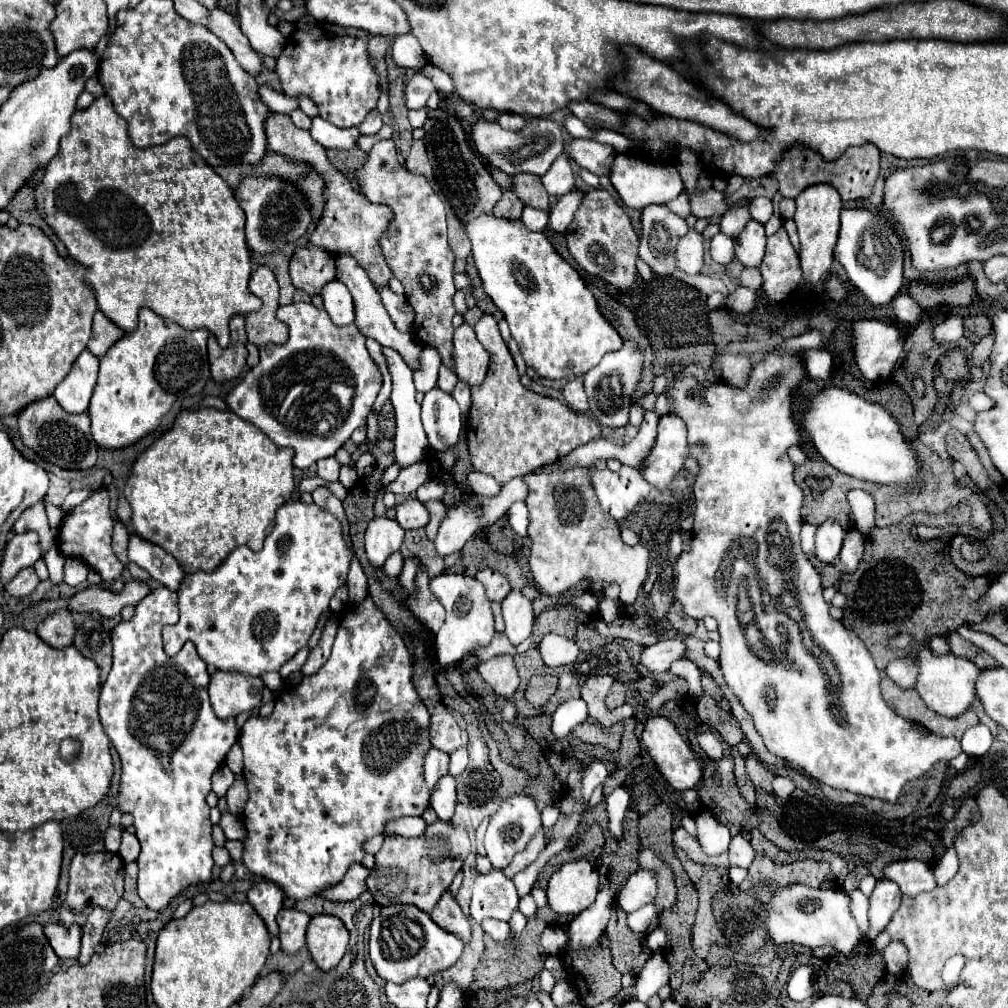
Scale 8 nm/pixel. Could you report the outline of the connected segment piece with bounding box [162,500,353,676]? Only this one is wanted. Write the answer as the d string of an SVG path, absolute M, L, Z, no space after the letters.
M289 500L277 510L275 528L265 538L259 552L241 546L235 548L235 552L231 552L211 574L195 572L185 576L185 584L181 584L181 592L177 592L181 620L162 630L165 652L173 656L187 640L191 640L201 660L217 670L245 672L251 676L261 676L271 670L279 672L287 660L307 646L319 618L329 612L329 600L347 580L351 558L353 552L345 540L343 526L333 512L321 510L315 502L305 504L301 500Z

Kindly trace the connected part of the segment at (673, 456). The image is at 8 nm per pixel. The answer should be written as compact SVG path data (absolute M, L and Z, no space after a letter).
M675 414L661 416L657 442L641 468L645 480L655 488L665 490L675 474L683 470L685 458L689 458L685 422Z

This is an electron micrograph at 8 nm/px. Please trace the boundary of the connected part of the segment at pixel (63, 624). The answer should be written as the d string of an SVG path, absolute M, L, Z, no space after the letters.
M67 608L55 610L53 614L45 616L37 626L37 634L53 648L71 646L73 632L75 632L75 622L73 622L73 616Z

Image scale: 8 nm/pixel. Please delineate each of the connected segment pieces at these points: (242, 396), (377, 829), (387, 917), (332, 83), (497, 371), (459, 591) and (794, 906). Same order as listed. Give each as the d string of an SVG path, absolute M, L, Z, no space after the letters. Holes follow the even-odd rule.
M291 302L279 306L277 318L289 326L289 340L281 346L267 344L259 348L259 364L249 368L239 384L225 396L225 402L231 412L243 420L257 426L267 434L277 446L287 446L295 450L293 464L301 470L307 470L321 458L333 456L357 428L367 426L367 416L373 410L375 398L381 390L381 372L365 348L365 336L357 330L355 324L335 326L329 320L329 314L323 308L315 308L309 302ZM319 420L327 420L331 430L325 436L319 436L315 426Z
M367 596L361 604L353 604L351 608L347 608L341 616L341 624L339 624L339 632L335 636L335 644L331 650L329 660L325 662L325 666L313 674L313 676L303 676L303 680L297 686L289 686L281 692L281 696L275 700L275 708L267 718L261 718L259 714L253 714L245 726L241 728L241 736L239 736L239 746L243 750L245 756L245 768L243 768L243 776L249 788L249 800L245 804L245 810L241 814L241 820L247 828L247 840L245 840L245 854L243 854L243 864L257 876L267 878L275 884L279 884L285 892L285 896L291 896L295 900L303 900L309 898L313 894L319 894L323 888L337 884L351 862L361 862L365 852L361 850L363 842L367 842L369 838L377 836L383 832L383 826L389 820L397 820L401 816L421 816L423 810L429 806L429 788L423 780L423 756L429 750L429 738L427 738L427 726L429 726L429 712L427 708L421 704L421 698L417 696L413 682L411 682L411 654L403 642L403 638L399 636L399 632L389 624L389 620L383 616L383 612L375 606L375 602ZM345 710L347 714L353 714L353 722L347 722L345 728ZM407 724L415 724L417 726L417 736L413 738L407 732Z
M389 904L383 906L379 916L371 922L369 936L369 954L377 974L387 980L401 984L413 976L427 978L431 974L443 972L461 956L463 942L455 936L439 928L425 912L413 906Z
M317 24L309 32L297 30L287 40L283 54L277 58L277 74L279 74L281 90L285 96L289 96L289 98L309 96L317 104L319 116L339 128L359 126L365 120L365 116L371 110L375 110L379 94L381 94L379 74L371 66L369 52L367 52L367 32L357 30L357 28L343 28L337 24Z
M491 314L481 316L481 320L475 324L475 334L483 348L491 354L485 382L471 388L473 404L467 422L467 442L471 462L477 472L489 474L499 484L505 484L515 476L523 476L541 466L553 464L557 458L567 456L575 448L601 436L599 424L591 416L577 414L559 400L539 396L519 382L515 362L499 334L497 320Z
M439 574L429 584L431 592L439 598L445 606L447 618L443 628L435 634L435 648L437 648L437 662L441 668L459 662L461 658L469 656L473 648L487 646L495 634L493 628L493 614L489 608L489 600L485 596L485 588L471 576L465 574Z
M789 884L779 888L767 904L761 904L757 916L767 926L767 938L773 944L801 944L807 948L833 946L841 954L849 954L861 940L861 930L849 912L849 898L843 890L815 890L805 884Z

